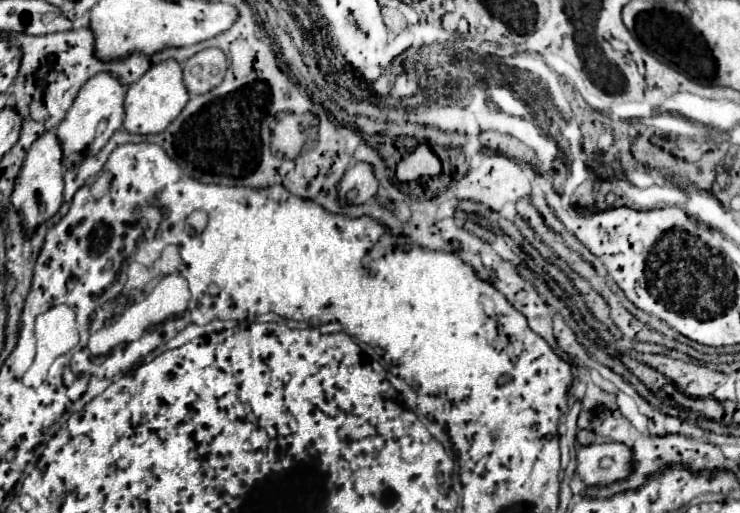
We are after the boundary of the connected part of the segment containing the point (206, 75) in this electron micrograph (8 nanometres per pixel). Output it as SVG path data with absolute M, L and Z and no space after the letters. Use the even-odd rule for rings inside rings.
M204 49L184 63L184 83L192 95L208 93L218 87L226 75L228 59L220 49Z

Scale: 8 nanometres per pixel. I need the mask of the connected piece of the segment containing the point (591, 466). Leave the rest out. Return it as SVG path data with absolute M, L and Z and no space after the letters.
M594 443L578 453L578 473L584 485L608 485L630 475L632 451L622 443Z

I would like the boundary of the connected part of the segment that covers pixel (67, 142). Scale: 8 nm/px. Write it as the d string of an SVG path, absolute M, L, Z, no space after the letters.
M102 71L86 81L86 85L80 89L78 97L74 99L74 105L70 107L64 121L58 125L58 139L62 143L64 157L70 153L82 153L82 155L96 155L108 139L114 135L114 131L122 129L124 123L124 95L126 87L108 71Z

